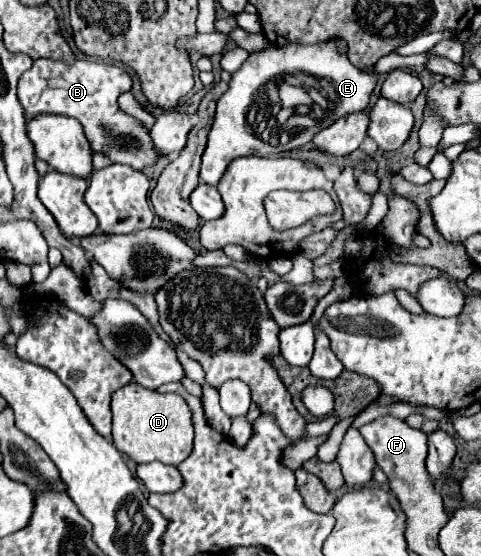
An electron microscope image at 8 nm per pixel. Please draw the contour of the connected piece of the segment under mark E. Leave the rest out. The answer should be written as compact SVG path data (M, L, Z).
M326 39L322 43L314 45L304 45L304 43L288 43L288 45L268 45L266 49L252 51L250 57L244 61L244 65L232 73L232 79L228 83L228 91L218 99L218 111L214 115L212 129L208 133L208 145L202 155L202 169L200 169L200 181L208 185L218 185L222 175L226 173L228 165L246 155L256 155L256 157L276 157L284 153L284 131L280 125L274 123L274 117L270 117L270 109L260 105L260 91L262 87L282 75L294 75L294 73L306 73L310 77L320 79L320 95L324 99L324 117L316 121L316 127L308 127L308 131L292 131L288 135L288 151L302 147L308 143L318 131L334 123L336 119L348 115L348 113L358 113L364 111L370 103L370 95L376 87L376 81L380 75L386 71L398 69L398 67L412 67L414 69L414 55L412 57L400 57L400 55L388 55L382 57L372 73L360 71L354 67L346 53L340 53L336 47L336 39Z

